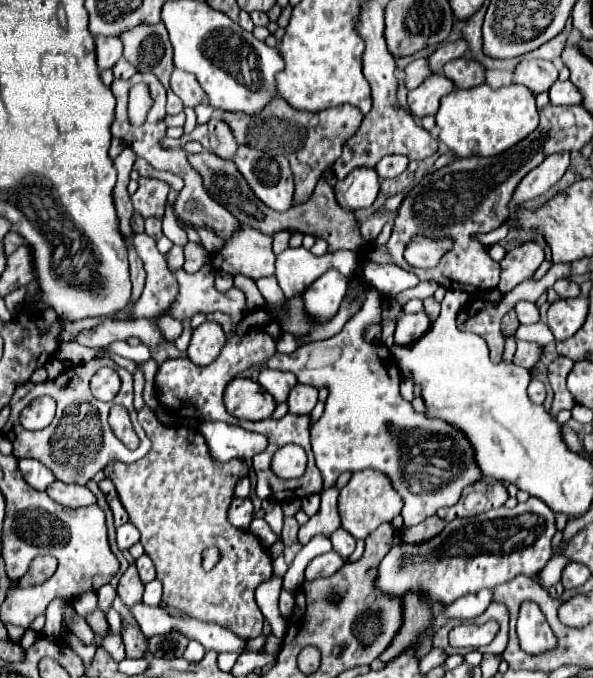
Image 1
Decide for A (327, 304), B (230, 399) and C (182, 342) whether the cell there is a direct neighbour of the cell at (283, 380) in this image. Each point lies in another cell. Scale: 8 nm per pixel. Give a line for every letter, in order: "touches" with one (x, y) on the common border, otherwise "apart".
A: apart
B: touches (266, 391)
C: apart

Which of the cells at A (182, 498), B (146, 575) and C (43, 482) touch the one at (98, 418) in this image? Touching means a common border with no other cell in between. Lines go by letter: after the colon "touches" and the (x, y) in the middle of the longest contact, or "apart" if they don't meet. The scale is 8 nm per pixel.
A: touches (140, 457)
B: apart
C: touches (43, 465)

